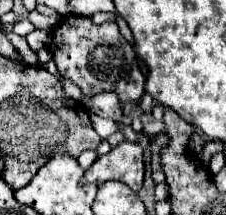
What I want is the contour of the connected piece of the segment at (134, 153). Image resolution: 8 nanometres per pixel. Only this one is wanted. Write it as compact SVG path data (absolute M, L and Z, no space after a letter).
M123 141L113 147L107 155L97 157L97 161L85 171L87 183L105 183L109 179L123 181L133 191L143 187L145 163L143 163L143 149L139 143Z

